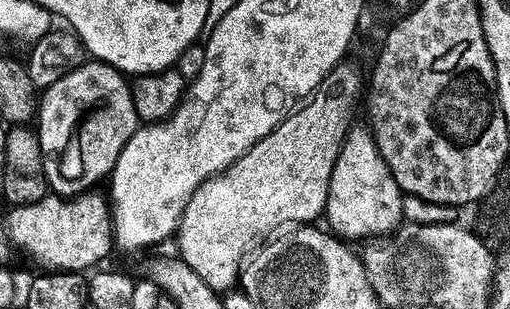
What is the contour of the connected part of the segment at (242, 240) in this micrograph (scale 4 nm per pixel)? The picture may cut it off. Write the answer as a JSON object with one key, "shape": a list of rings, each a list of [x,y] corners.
{"shape":[[[339,65],[314,92],[309,102],[299,107],[268,138],[255,145],[224,174],[217,175],[214,180],[205,183],[188,203],[176,236],[176,244],[178,243],[179,249],[182,250],[180,258],[217,293],[233,292],[239,286],[244,270],[243,260],[247,258],[246,250],[261,235],[269,236],[291,225],[314,225],[319,222],[318,218],[321,220],[325,216],[332,173],[346,143],[346,136],[350,134],[355,122],[354,110],[358,107],[358,98],[361,95],[363,98],[364,95],[364,79],[362,83],[361,73],[354,67],[346,66]]]}

